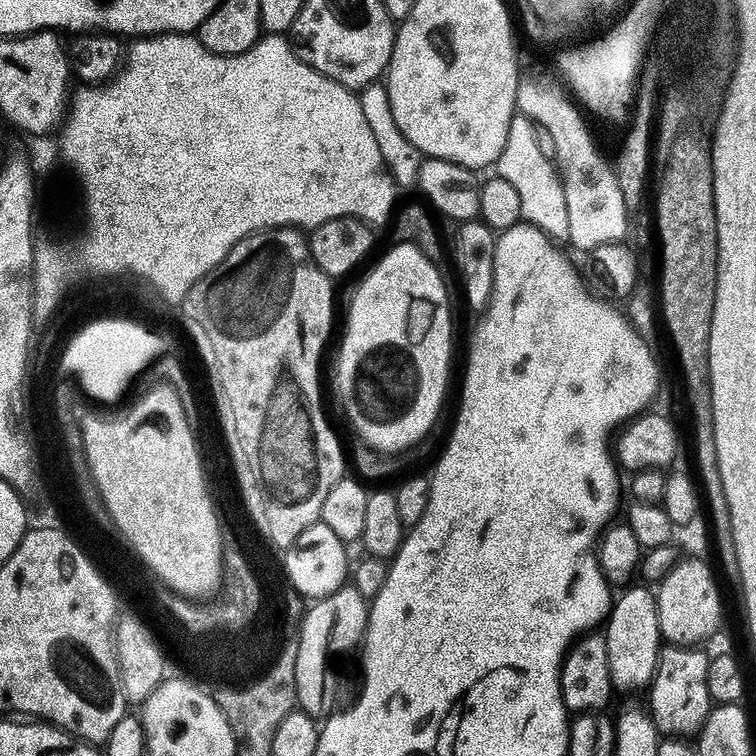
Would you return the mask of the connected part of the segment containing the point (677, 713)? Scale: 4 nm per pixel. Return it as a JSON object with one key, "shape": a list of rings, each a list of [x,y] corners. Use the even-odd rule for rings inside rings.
{"shape":[[[668,646],[663,649],[660,665],[650,689],[652,695],[650,715],[661,737],[696,738],[704,730],[704,724],[708,721],[708,715],[714,707],[710,694],[712,661],[709,653],[700,651],[704,650],[696,646],[691,648]]]}

